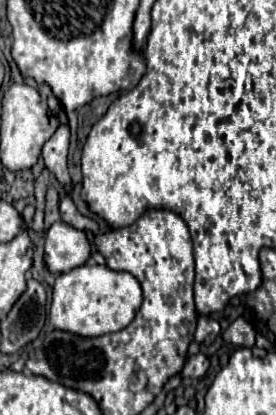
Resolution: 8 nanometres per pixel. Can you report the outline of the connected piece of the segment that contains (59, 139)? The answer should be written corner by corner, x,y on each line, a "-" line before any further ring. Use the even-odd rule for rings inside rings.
60,112
60,126
54,132
54,136
44,144
42,148
42,158
46,162
46,168
50,172
54,172
54,176
58,178
58,182
64,186
64,194
70,196
72,194
72,180
66,168
66,154
68,154
68,126
66,126
66,114

